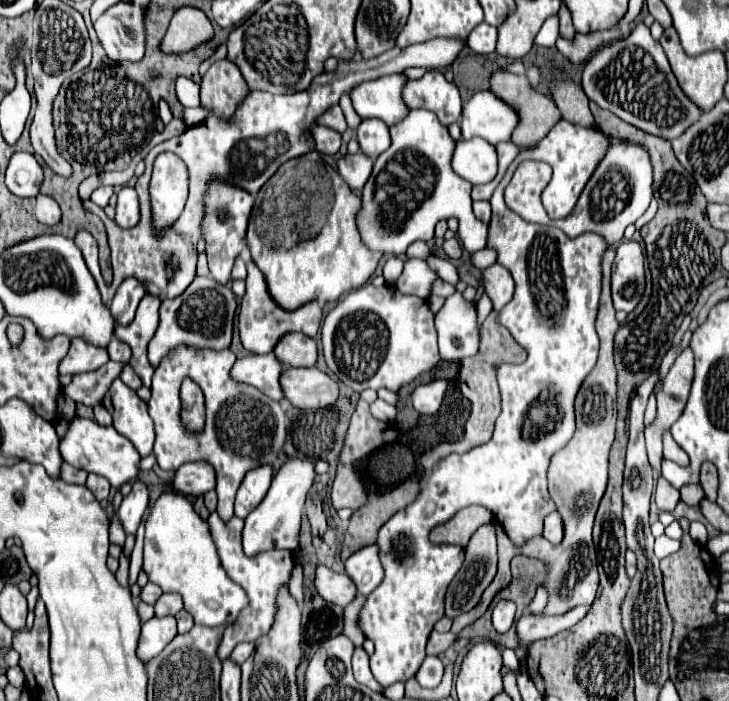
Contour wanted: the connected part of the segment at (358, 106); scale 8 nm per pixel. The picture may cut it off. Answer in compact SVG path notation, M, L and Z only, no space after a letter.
M404 73L360 83L350 91L352 105L362 119L376 117L382 119L388 127L392 127L410 113L402 99L402 87L406 83L408 77Z

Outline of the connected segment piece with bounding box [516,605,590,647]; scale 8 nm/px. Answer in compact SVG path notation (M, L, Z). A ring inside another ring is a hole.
M588 605L574 607L566 615L552 615L552 617L542 615L542 613L524 613L516 623L522 647L526 647L528 643L532 643L536 639L546 639L546 637L552 637L560 631L574 627L588 613L588 609L590 609Z

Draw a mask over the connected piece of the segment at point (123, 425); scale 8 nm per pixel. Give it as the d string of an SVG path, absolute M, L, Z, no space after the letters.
M120 379L110 385L104 399L114 419L114 429L128 437L142 457L150 455L154 447L154 421L148 415L146 403Z

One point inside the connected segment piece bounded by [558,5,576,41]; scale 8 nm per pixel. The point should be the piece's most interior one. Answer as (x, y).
(567, 31)

